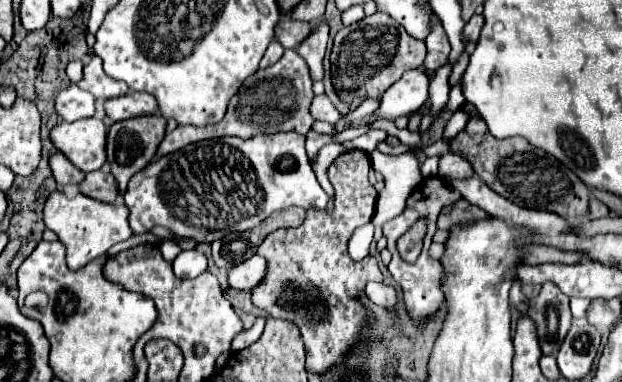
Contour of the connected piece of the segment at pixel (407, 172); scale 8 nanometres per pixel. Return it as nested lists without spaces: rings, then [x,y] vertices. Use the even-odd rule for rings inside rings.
[[[373,151],[369,157],[375,171],[381,173],[385,179],[385,189],[377,197],[377,207],[373,215],[373,225],[383,227],[383,223],[395,219],[405,209],[407,197],[423,181],[423,175],[419,171],[419,161],[415,153],[391,157],[383,155],[381,151]]]

